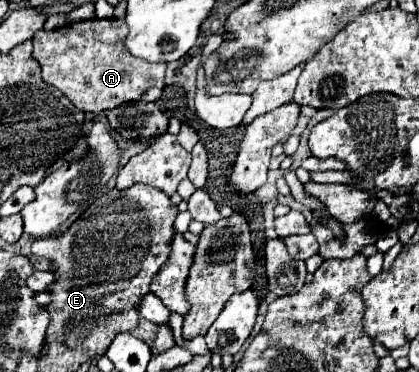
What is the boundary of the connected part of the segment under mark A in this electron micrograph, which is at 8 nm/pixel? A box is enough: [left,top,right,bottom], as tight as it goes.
[34,19,164,113]

